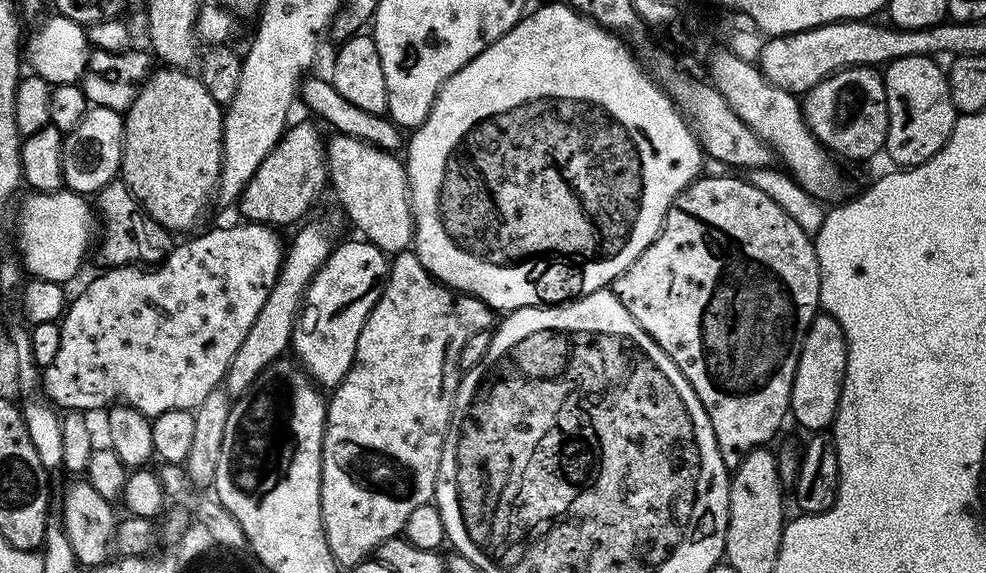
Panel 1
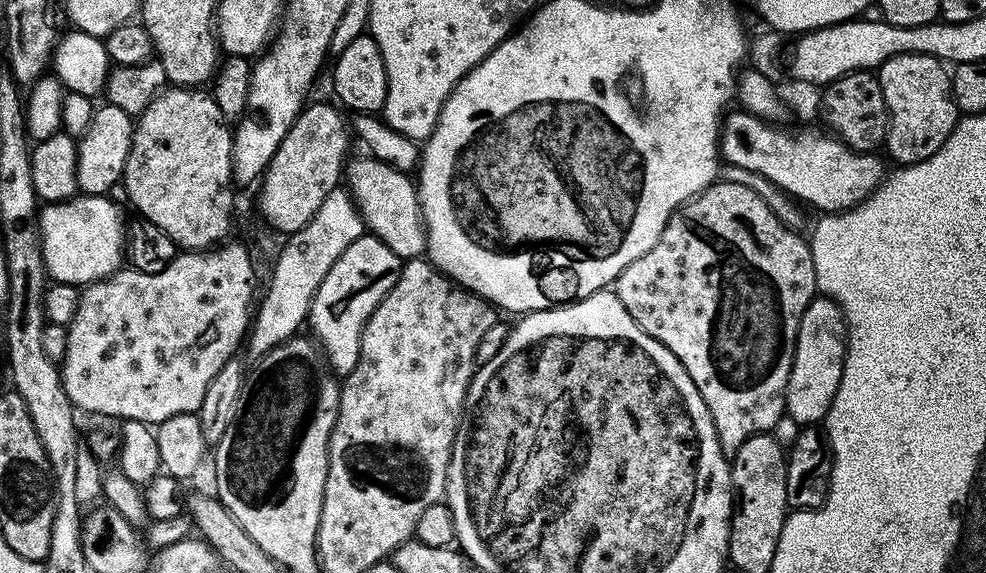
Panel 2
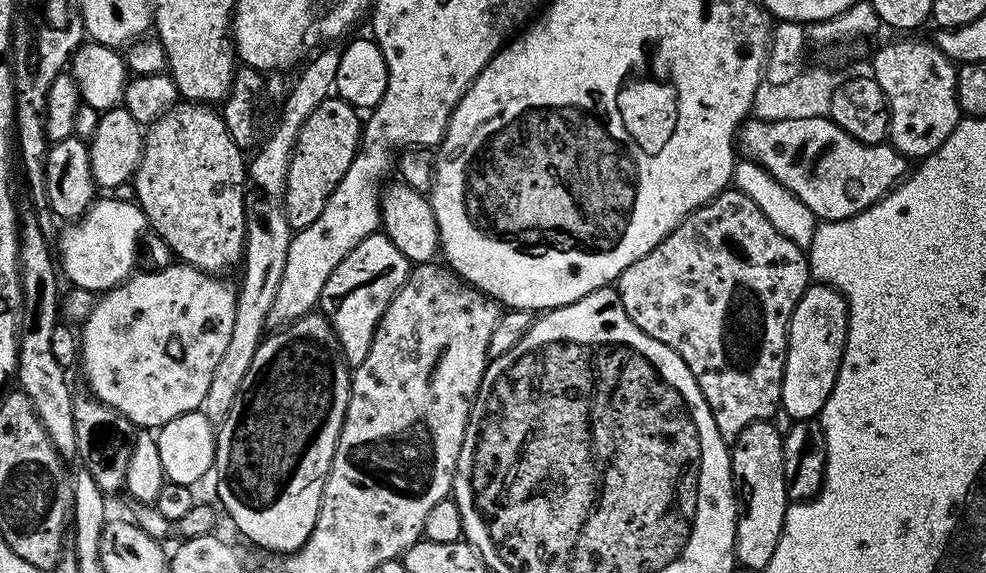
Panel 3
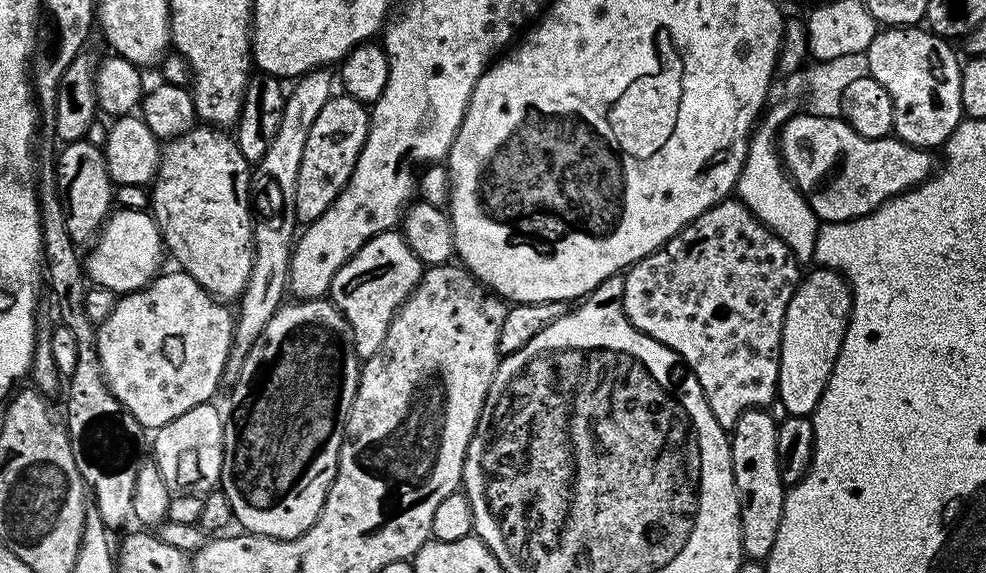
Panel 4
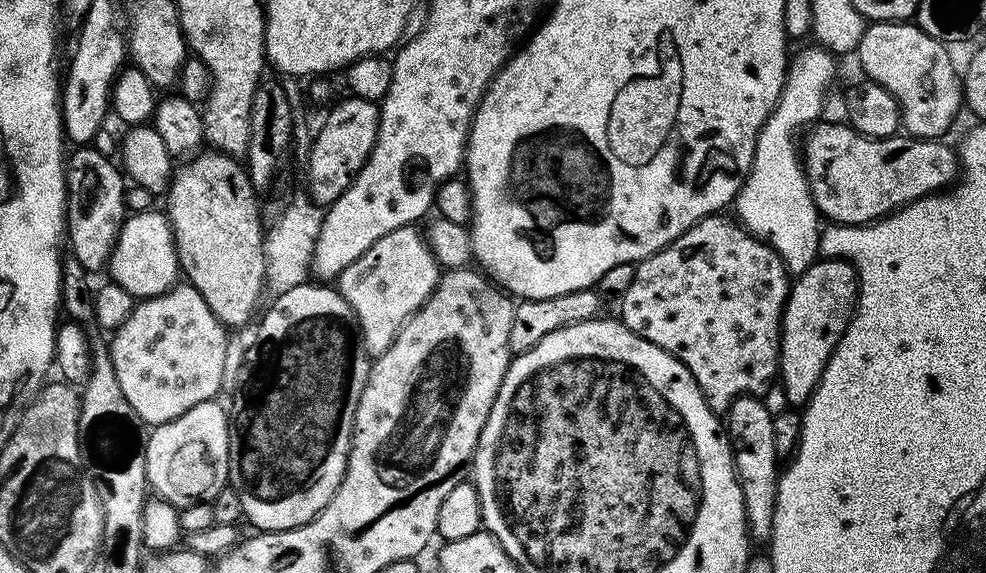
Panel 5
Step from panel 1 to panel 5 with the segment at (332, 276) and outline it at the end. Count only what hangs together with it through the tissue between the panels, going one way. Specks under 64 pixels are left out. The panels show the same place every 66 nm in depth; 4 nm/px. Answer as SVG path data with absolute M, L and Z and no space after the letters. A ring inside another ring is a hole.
M409 226L390 230L390 234L378 238L362 258L350 262L339 274L338 291L350 302L358 318L369 357L375 358L390 350L400 327L427 302L442 275L436 255L418 229Z

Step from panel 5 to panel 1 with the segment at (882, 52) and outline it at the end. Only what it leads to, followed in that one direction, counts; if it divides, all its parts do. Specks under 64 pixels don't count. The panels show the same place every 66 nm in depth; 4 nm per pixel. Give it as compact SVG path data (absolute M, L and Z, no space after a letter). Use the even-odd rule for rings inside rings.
M907 56L906 58L898 58L892 60L883 69L882 75L884 77L884 85L886 86L886 102L888 103L888 133L884 139L883 151L888 152L888 156L893 160L893 165L899 166L901 169L913 168L922 162L926 162L934 154L938 154L938 150L942 150L942 146L952 136L952 128L956 125L958 113L954 102L950 98L950 86L948 85L948 78L943 67L939 68L936 65L937 61L930 56Z

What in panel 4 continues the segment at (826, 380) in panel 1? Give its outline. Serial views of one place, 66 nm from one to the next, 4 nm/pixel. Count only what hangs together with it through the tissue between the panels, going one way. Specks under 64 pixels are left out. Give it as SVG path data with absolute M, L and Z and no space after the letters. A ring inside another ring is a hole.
M816 266L813 269L794 290L790 306L786 306L786 318L782 326L776 390L789 416L811 417L815 412L830 382L834 362L852 317L852 287L844 275L833 268Z

